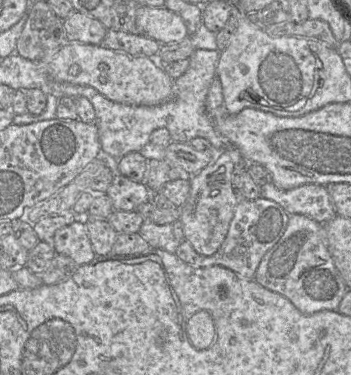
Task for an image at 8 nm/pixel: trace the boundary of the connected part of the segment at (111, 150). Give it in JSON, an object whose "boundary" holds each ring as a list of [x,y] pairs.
{"boundary":[[[195,49],[189,57],[187,70],[174,80],[171,98],[155,106],[127,105],[114,102],[95,88],[86,85],[75,85],[50,78],[48,93],[60,98],[86,97],[93,105],[96,115],[101,154],[107,162],[117,162],[131,152],[140,152],[146,145],[152,144],[150,136],[158,128],[165,127],[171,134],[172,142],[190,143],[193,138],[207,139],[212,147],[222,150],[231,146],[227,139],[217,130],[214,119],[206,110],[205,101],[212,81],[217,77],[216,68],[220,51]]]}

